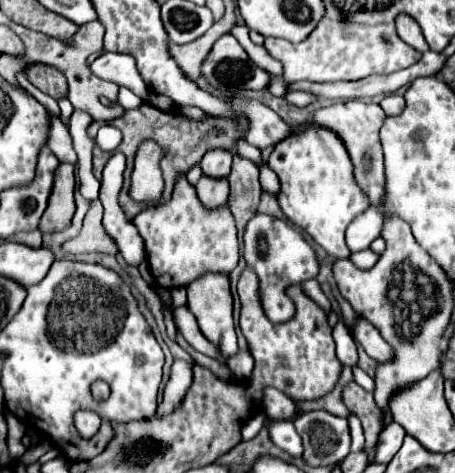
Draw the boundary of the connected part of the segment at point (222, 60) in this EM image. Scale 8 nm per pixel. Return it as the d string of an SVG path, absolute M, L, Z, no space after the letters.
M224 34L214 42L202 64L202 76L210 86L222 92L264 90L270 82L268 74L248 58L246 50L232 34Z

